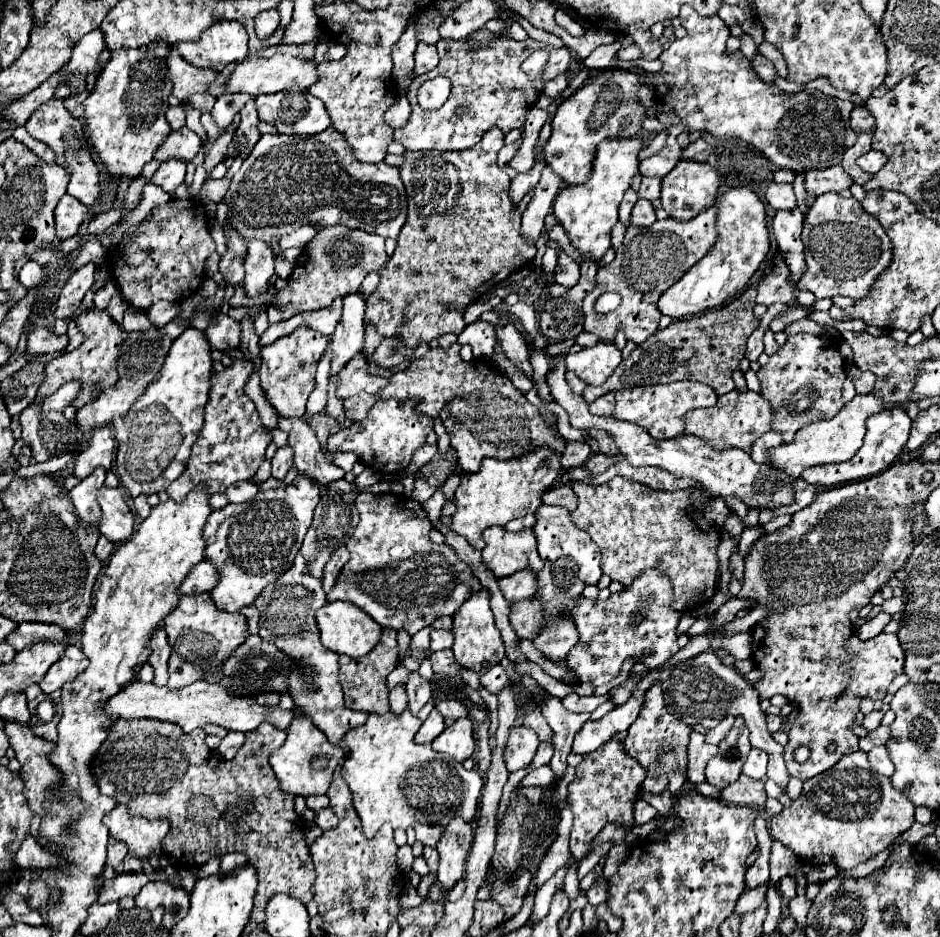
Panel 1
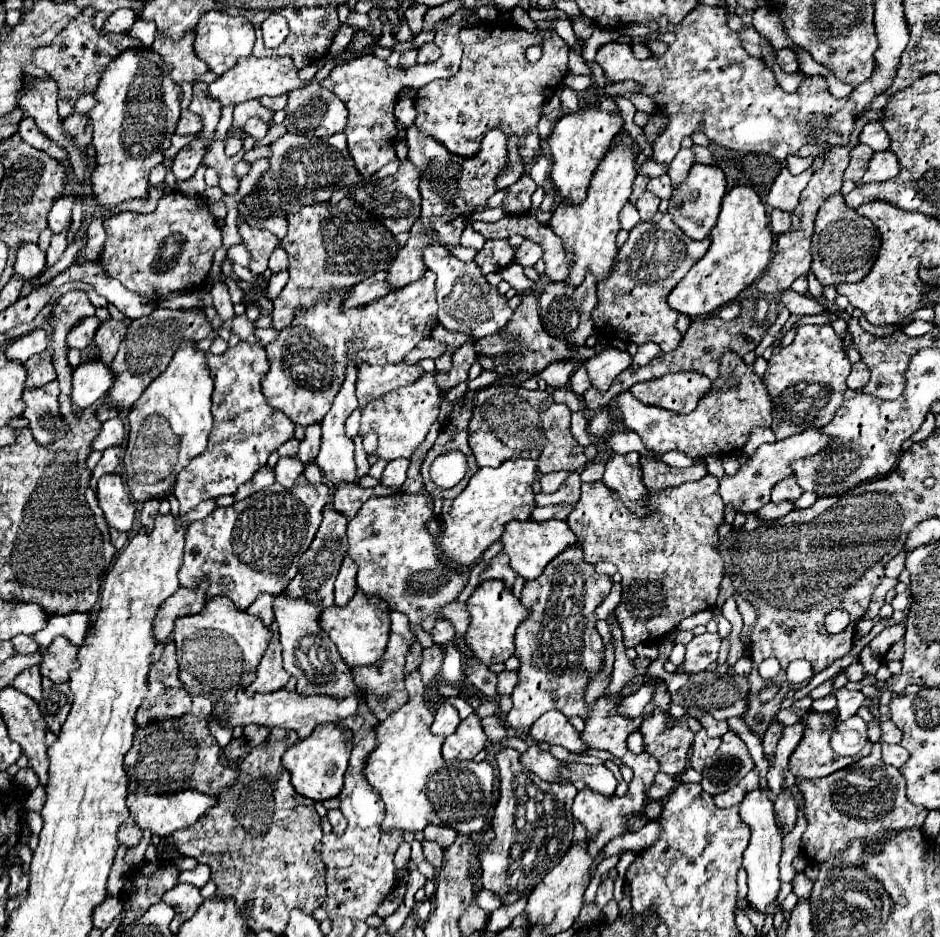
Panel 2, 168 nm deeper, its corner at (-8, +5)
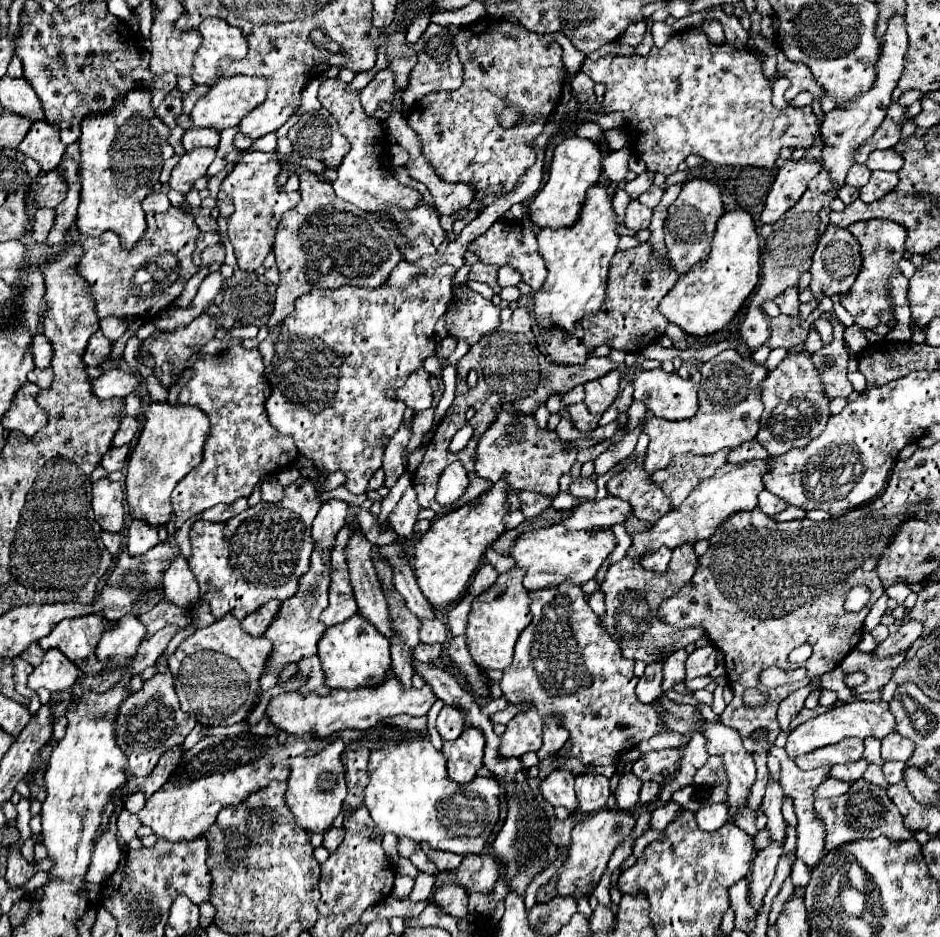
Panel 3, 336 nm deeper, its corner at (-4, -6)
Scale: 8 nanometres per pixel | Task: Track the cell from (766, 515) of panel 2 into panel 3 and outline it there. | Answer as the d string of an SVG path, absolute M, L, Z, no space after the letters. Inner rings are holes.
M787 507L783 513L775 515L775 519L779 521L791 521L791 519L805 519L807 513L803 509L797 509L797 507Z

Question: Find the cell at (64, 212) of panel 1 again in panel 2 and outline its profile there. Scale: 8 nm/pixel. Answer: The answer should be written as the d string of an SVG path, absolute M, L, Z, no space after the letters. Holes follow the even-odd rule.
M63 194L59 200L55 200L51 212L49 212L49 228L59 234L71 226L71 210L75 206L73 194Z

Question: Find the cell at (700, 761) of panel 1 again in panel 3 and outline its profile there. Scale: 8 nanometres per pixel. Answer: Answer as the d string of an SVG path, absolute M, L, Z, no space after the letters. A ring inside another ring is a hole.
M697 731L681 749L681 761L679 761L679 771L662 788L660 801L667 802L673 793L689 785L693 781L693 775L697 773L699 767L707 763L709 755L705 749L705 737Z

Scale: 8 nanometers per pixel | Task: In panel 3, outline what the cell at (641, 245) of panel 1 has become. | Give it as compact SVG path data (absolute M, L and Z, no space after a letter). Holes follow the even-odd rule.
M649 243L617 251L615 259L611 259L611 271L607 275L607 299L603 301L603 307L581 321L581 327L585 329L583 343L589 349L587 353L593 353L593 349L599 345L633 353L659 341L669 325L669 321L659 313L659 301L669 293L677 279L679 275L669 263L657 263L657 259L651 255Z

